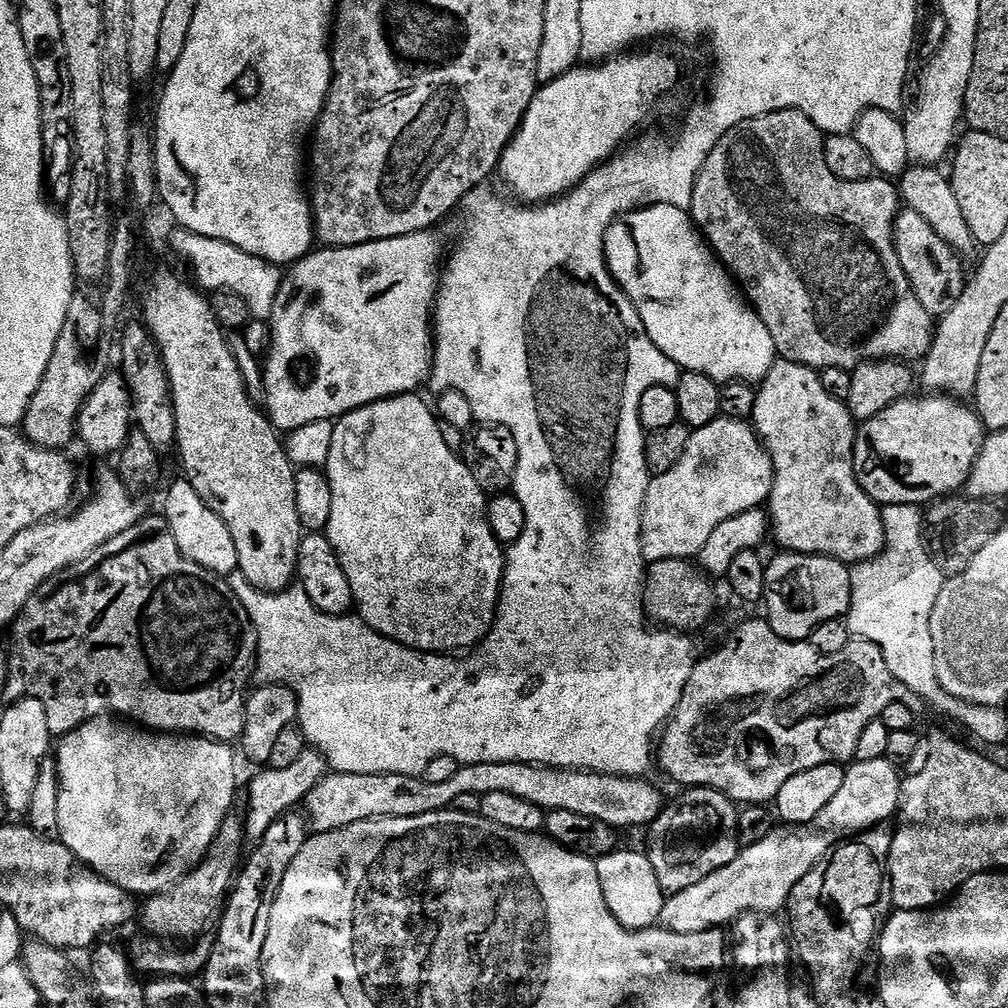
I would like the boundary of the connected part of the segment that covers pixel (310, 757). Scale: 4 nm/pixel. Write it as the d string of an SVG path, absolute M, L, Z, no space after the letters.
M305 747L302 754L291 763L289 767L272 769L265 767L248 784L248 809L242 812L244 835L249 841L259 842L263 840L266 830L278 822L287 812L297 807L296 803L307 801L310 790L318 786L318 782L329 771L326 758L317 748Z

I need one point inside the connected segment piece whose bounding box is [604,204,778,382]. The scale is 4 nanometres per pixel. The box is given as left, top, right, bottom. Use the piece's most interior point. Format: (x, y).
(694, 311)

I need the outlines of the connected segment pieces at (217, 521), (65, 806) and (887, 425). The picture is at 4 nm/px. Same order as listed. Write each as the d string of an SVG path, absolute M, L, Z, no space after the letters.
M177 478L168 488L164 496L164 516L168 519L167 532L178 542L178 550L190 562L210 570L216 576L229 577L240 567L238 562L238 546L234 546L234 538L230 538L230 530L226 522L202 498L198 498L198 490L190 486L190 482Z
M111 715L96 716L88 720L74 731L59 737L54 748L54 759L60 789L58 790L58 830L60 843L67 846L83 864L93 868L103 880L114 882L122 890L132 893L137 898L155 896L157 892L166 890L174 882L178 882L188 874L191 868L197 868L202 858L210 850L222 822L233 811L232 803L236 800L236 756L232 753L233 745L228 742L209 740L204 736L191 734L161 734L133 726L120 718Z
M917 394L909 395L903 400L894 402L894 406L890 406L886 410L882 410L882 414L878 414L874 418L863 421L856 429L856 441L854 442L854 470L858 482L862 486L862 490L869 496L876 504L915 504L917 506L928 506L933 502L941 499L951 497L953 494L965 487L968 482L968 475L974 466L974 462L980 453L980 447L984 445L984 437L986 429L983 422L980 421L980 415L976 413L975 407L966 405L959 399L953 398L947 394L923 394L924 396L916 396Z

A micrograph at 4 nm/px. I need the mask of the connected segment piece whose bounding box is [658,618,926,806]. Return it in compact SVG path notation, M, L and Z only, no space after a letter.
M767 619L748 620L745 624L740 624L732 632L732 637L721 646L717 652L712 652L708 657L697 659L692 674L686 682L686 690L678 702L676 712L671 720L664 725L662 735L658 740L658 768L665 772L672 780L684 784L680 786L691 786L693 788L713 788L722 794L726 794L731 800L735 800L737 805L747 806L749 804L767 805L775 801L778 790L786 786L786 782L792 777L793 772L802 770L814 770L814 766L826 766L827 764L847 765L855 761L858 750L858 738L862 735L862 730L870 726L870 722L880 719L882 710L890 706L890 702L902 702L910 706L910 710L916 717L923 717L926 702L918 694L914 694L886 666L886 660L882 658L882 652L876 646L865 640L855 638L849 639L843 652L838 654L818 654L811 646L802 640L784 640L768 625Z

